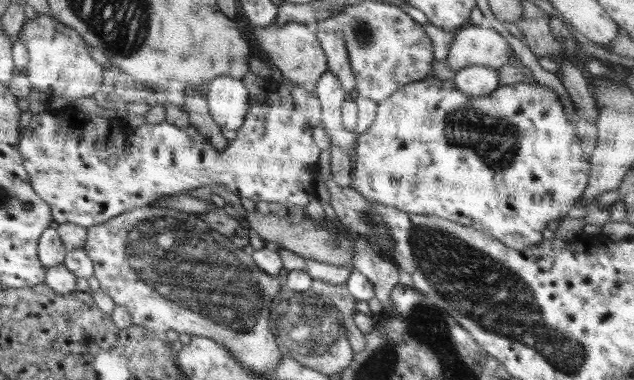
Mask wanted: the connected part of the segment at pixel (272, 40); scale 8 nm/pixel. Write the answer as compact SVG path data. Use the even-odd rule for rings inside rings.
M289 22L282 26L252 26L259 45L269 57L269 61L277 66L286 80L298 85L315 85L327 71L327 58L321 42L316 38L313 24Z

